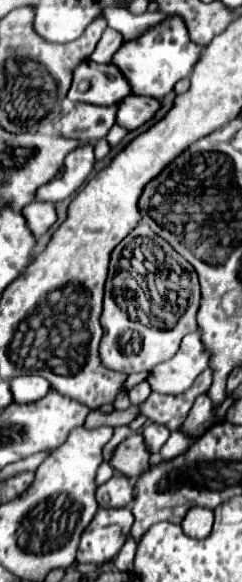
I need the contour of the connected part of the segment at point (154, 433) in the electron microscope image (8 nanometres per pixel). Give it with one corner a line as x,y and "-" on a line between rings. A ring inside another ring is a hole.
146,423
142,429
142,435
146,437
146,443
150,445
152,455
156,457
162,449
162,445
166,443
166,439
170,437
170,429
164,425
156,425
156,423

